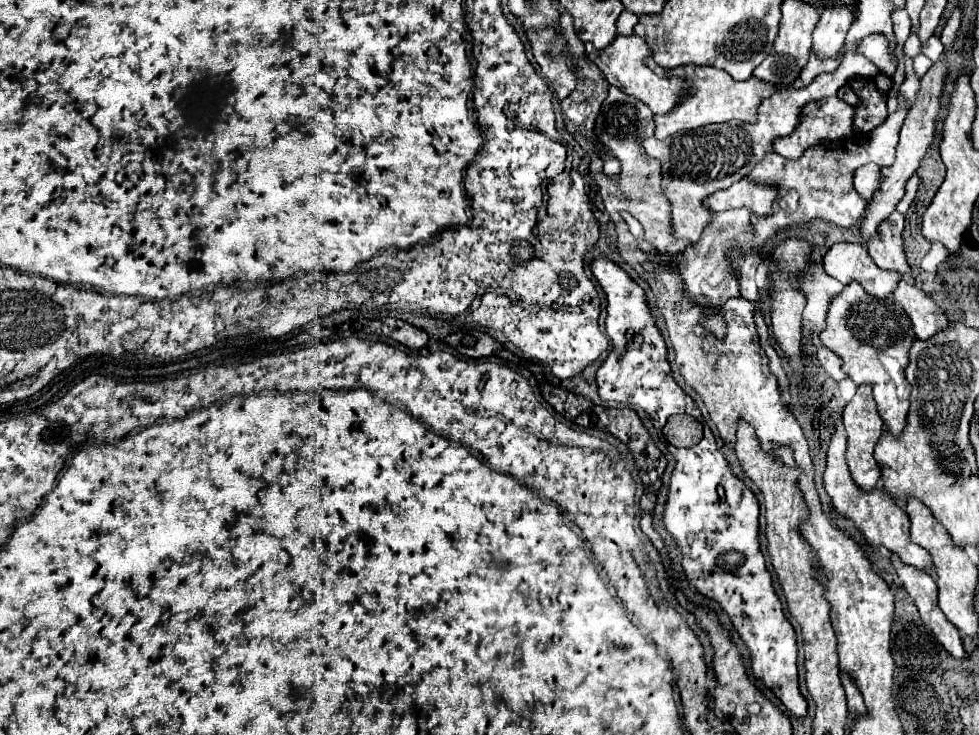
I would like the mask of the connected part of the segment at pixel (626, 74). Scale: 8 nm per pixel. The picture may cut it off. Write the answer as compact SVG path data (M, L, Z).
M618 35L602 51L594 49L590 43L586 43L584 47L586 47L588 59L596 63L596 67L604 73L604 77L608 79L610 85L616 85L622 93L632 95L632 97L644 101L656 115L664 115L670 109L674 109L674 105L688 93L686 81L682 81L678 77L658 77L648 65L644 65L644 59L652 57L652 49L638 35L630 35L630 37Z

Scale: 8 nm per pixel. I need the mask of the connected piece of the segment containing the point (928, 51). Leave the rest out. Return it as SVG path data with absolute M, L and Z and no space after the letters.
M932 35L923 45L922 45L923 53L932 61L932 63L936 63L938 59L940 59L940 55L942 55L942 51L944 51L944 47L942 47L942 43L940 43L940 39L936 37L936 35Z

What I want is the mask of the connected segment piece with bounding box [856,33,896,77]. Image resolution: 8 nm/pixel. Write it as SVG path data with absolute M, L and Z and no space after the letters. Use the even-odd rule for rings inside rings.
M882 33L864 37L858 43L856 53L864 55L868 61L872 61L884 75L892 77L896 73L896 61L892 59L892 53L890 53L890 47L888 47L888 39Z

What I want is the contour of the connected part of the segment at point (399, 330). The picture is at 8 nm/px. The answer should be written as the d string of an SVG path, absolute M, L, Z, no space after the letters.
M386 319L384 323L390 329L388 335L394 341L398 341L398 343L410 347L410 349L420 349L420 347L424 347L428 343L428 333L422 331L422 329L418 329L418 327L414 327L414 325L410 325L410 323L406 323L406 321Z

